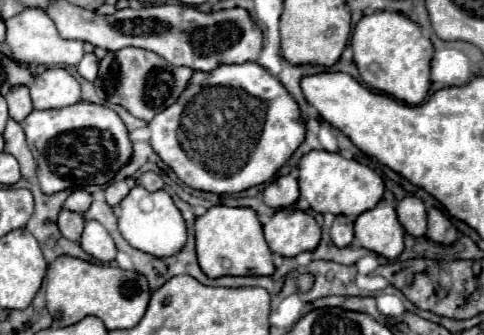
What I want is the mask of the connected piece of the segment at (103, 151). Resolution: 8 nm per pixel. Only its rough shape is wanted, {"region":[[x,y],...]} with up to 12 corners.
{"region":[[77,102],[21,122],[45,194],[107,186],[133,160],[117,112]]}

